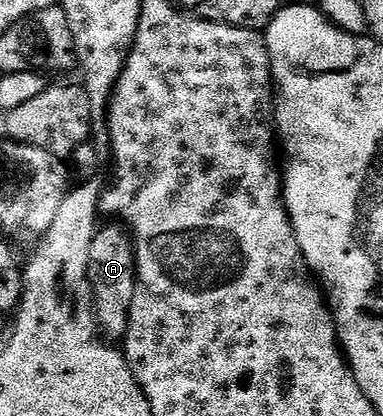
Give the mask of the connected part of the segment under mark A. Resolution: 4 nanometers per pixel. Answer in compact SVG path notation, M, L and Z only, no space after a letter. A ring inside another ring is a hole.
M106 222L99 227L92 238L92 250L88 250L88 282L94 295L94 313L99 329L111 341L121 341L128 330L132 302L139 285L138 254L129 228L118 222Z

